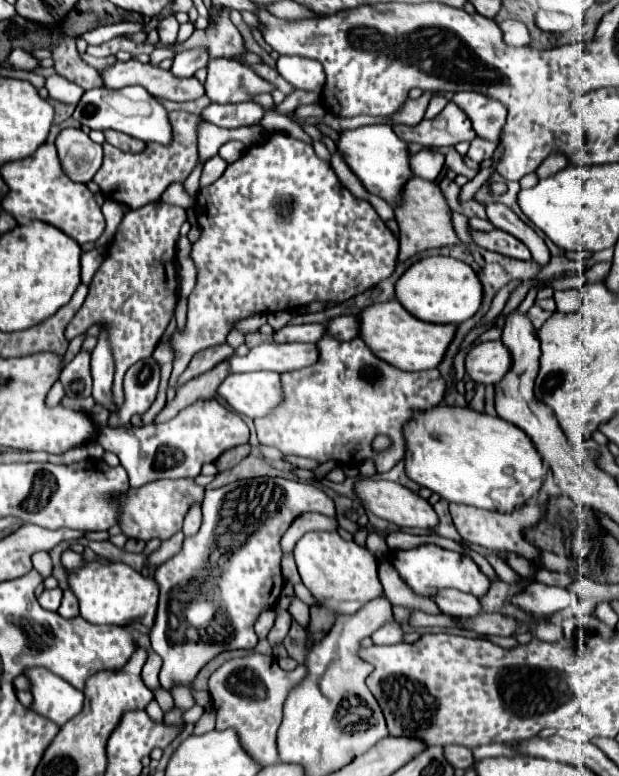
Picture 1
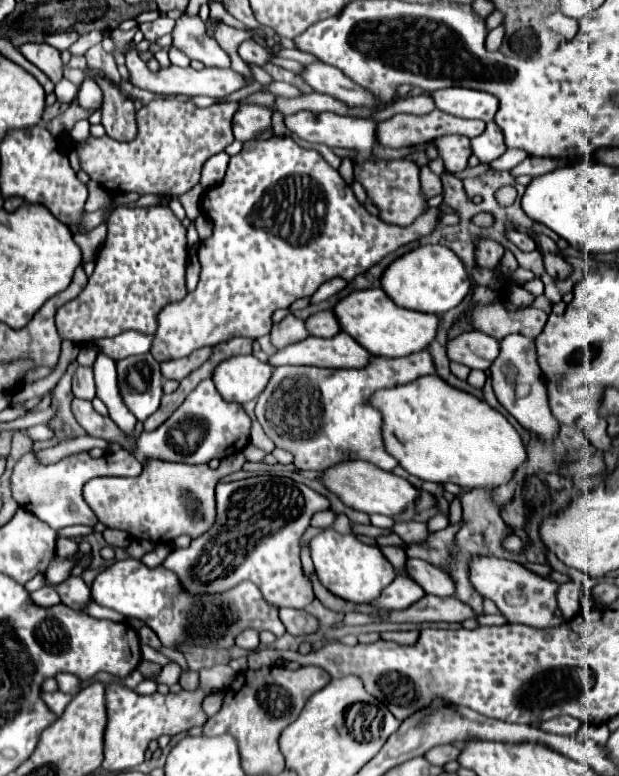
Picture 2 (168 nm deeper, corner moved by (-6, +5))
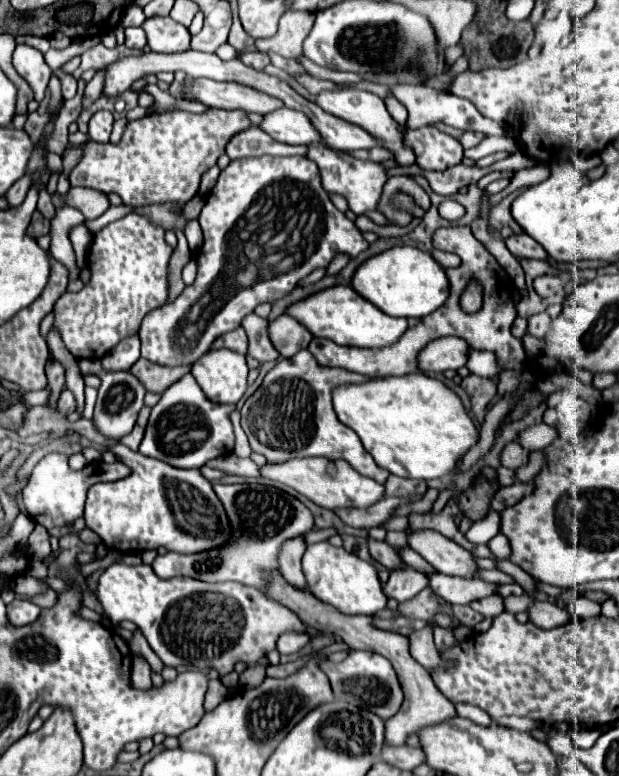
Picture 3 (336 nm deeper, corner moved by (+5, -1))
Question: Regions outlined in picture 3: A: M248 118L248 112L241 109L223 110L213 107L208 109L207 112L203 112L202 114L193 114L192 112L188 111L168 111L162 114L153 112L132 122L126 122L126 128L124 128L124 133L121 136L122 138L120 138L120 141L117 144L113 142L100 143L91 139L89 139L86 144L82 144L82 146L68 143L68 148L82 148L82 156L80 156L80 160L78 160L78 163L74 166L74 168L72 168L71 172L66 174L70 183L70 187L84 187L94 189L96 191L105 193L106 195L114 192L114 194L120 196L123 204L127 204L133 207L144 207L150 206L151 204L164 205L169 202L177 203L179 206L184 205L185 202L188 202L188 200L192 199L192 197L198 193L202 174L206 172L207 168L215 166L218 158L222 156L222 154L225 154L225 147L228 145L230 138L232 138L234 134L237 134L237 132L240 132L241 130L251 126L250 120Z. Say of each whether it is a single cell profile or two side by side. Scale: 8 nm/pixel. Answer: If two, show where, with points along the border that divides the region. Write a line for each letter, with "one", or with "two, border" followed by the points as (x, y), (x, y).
A: one

